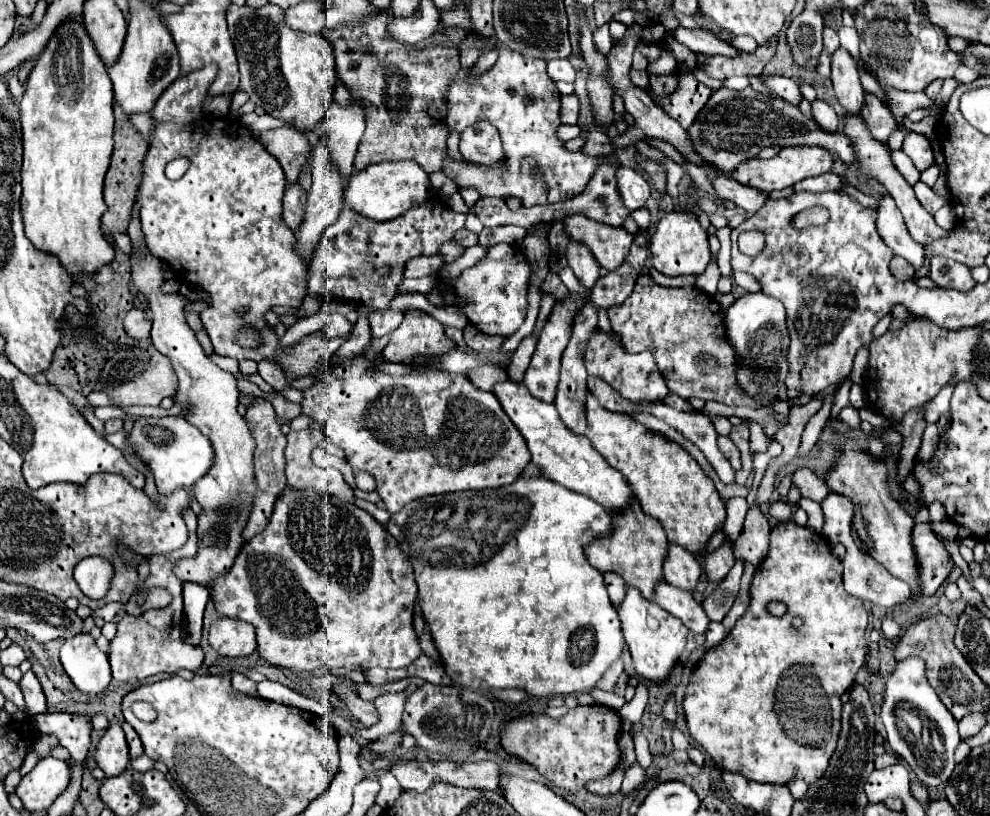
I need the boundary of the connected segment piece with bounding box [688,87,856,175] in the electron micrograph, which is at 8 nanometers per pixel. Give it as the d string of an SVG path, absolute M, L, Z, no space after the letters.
M722 87L714 91L704 109L696 115L694 123L690 125L688 135L700 159L708 167L716 169L716 173L720 175L732 175L732 169L736 169L736 165L756 157L764 147L772 145L818 145L828 149L830 153L836 153L846 165L850 165L856 159L852 143L848 143L848 137L842 131L816 131L816 121L804 117L800 109L786 101L770 99L762 93L756 93L752 87L746 87L742 91Z

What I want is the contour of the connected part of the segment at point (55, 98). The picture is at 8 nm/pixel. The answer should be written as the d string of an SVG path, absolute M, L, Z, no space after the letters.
M64 21L60 29L52 35L44 53L36 59L36 65L28 77L28 87L20 101L24 133L20 211L26 237L38 251L58 257L60 265L74 279L74 283L80 283L82 275L96 275L102 265L108 265L114 259L114 247L104 239L100 227L100 219L106 213L106 203L102 199L102 183L114 147L112 99L114 91L110 77L84 25L80 21Z

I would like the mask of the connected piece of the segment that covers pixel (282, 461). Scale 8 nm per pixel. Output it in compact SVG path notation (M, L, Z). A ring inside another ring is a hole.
M260 397L254 399L252 405L248 405L246 409L246 419L250 423L254 423L254 431L252 437L256 441L256 451L254 451L254 475L256 475L256 485L258 491L254 495L254 505L252 505L252 513L250 513L250 521L244 529L244 541L252 539L256 533L264 531L264 527L268 525L268 519L272 515L272 507L276 497L286 489L286 475L284 475L284 467L286 467L286 457L284 457L284 447L286 447L286 437L280 431L280 423L278 417L274 413L274 407L268 399Z

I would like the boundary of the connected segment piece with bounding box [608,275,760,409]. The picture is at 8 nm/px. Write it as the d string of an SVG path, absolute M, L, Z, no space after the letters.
M650 275L638 277L634 291L622 305L614 305L608 309L608 317L612 323L612 329L620 333L624 347L630 353L650 351L656 357L658 369L666 379L666 385L672 393L680 395L682 399L698 397L704 401L720 401L724 405L746 405L752 409L758 409L760 405L748 405L736 389L732 389L732 361L734 361L734 349L726 339L724 329L724 311L718 305L718 301L710 295L706 295L698 287L662 287L652 281Z

